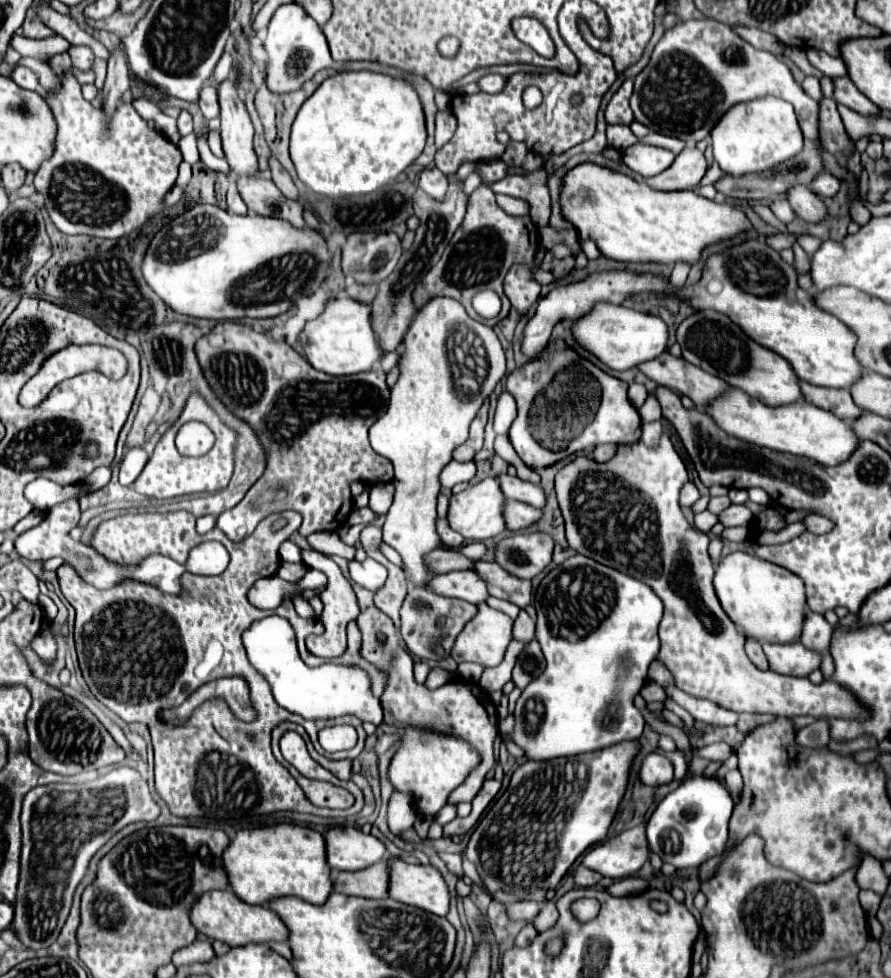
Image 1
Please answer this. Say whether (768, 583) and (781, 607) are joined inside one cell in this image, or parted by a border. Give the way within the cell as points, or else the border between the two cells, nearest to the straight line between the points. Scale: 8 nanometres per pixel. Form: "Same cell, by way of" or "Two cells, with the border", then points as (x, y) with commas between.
Same cell, by way of (769, 596)

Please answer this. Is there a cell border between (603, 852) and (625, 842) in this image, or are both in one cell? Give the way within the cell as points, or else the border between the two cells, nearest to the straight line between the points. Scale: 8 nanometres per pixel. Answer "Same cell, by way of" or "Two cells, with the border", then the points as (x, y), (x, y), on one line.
Same cell, by way of (617, 853)

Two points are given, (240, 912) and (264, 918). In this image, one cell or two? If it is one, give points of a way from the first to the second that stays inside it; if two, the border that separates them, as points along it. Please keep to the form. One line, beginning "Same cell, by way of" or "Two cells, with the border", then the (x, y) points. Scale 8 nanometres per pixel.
Same cell, by way of (250, 913)

